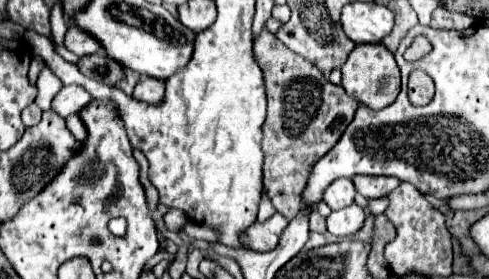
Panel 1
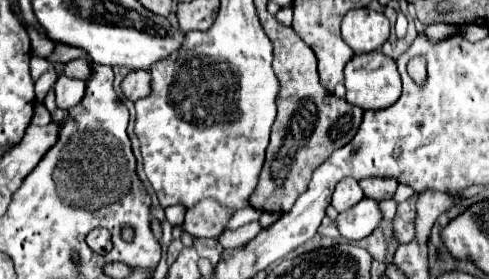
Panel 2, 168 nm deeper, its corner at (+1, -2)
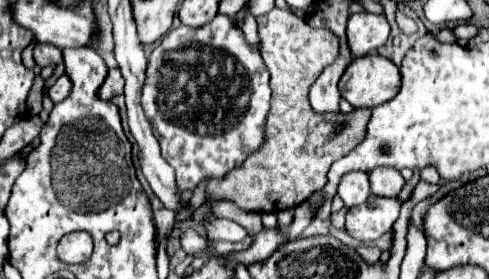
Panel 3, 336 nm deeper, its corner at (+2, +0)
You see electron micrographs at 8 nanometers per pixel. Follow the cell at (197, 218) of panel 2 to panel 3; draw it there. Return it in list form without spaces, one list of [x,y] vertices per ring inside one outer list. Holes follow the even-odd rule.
[[[274,8],[272,12],[258,16],[258,34],[262,40],[262,52],[264,52],[264,62],[266,68],[270,72],[270,80],[272,80],[272,112],[268,116],[268,124],[266,124],[266,132],[268,132],[268,140],[264,142],[264,148],[260,148],[260,152],[256,152],[256,156],[250,156],[244,162],[244,168],[240,170],[232,170],[224,180],[210,180],[206,184],[206,192],[204,192],[204,204],[200,208],[196,208],[192,212],[192,220],[206,230],[206,216],[212,214],[212,202],[234,202],[238,208],[248,210],[248,212],[280,212],[286,208],[294,208],[298,204],[302,204],[308,196],[312,196],[314,192],[318,192],[324,184],[326,184],[326,174],[328,168],[334,160],[338,160],[340,156],[348,154],[356,144],[360,144],[360,140],[364,140],[364,130],[366,124],[370,120],[370,110],[368,108],[354,108],[350,114],[342,114],[342,112],[324,112],[318,114],[312,110],[310,100],[308,100],[308,92],[310,86],[314,84],[320,72],[326,68],[326,64],[332,64],[332,60],[336,58],[338,52],[338,40],[336,36],[332,36],[332,32],[328,30],[316,30],[310,28],[302,18],[298,18],[294,12],[286,12],[286,10],[278,10]]]

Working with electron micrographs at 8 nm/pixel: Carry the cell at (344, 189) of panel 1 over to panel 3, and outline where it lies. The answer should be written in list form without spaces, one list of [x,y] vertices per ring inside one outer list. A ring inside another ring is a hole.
[[[348,172],[342,176],[340,186],[338,186],[338,196],[344,200],[346,208],[364,204],[370,196],[370,186],[368,186],[368,174],[366,172]]]

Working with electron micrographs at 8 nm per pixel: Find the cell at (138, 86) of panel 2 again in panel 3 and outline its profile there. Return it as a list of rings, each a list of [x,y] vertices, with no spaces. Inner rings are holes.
[[[114,68],[108,72],[108,78],[104,80],[102,88],[100,88],[100,96],[104,100],[110,100],[114,94],[122,94],[124,92],[124,76],[120,72],[120,68]]]

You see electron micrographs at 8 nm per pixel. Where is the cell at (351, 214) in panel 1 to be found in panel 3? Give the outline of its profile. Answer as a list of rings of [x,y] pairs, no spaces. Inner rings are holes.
[[[370,196],[364,204],[346,212],[346,232],[364,244],[370,244],[392,228],[400,214],[400,206],[398,198]]]

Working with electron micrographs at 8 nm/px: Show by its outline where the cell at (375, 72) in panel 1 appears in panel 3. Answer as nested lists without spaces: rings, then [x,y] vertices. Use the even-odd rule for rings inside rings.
[[[380,54],[354,58],[342,80],[340,92],[354,108],[376,108],[396,96],[400,90],[400,70]]]

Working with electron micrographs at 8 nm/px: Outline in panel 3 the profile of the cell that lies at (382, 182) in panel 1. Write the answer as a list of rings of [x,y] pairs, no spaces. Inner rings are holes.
[[[376,168],[368,172],[368,176],[370,176],[370,190],[376,196],[396,198],[404,186],[404,178],[396,168]]]

